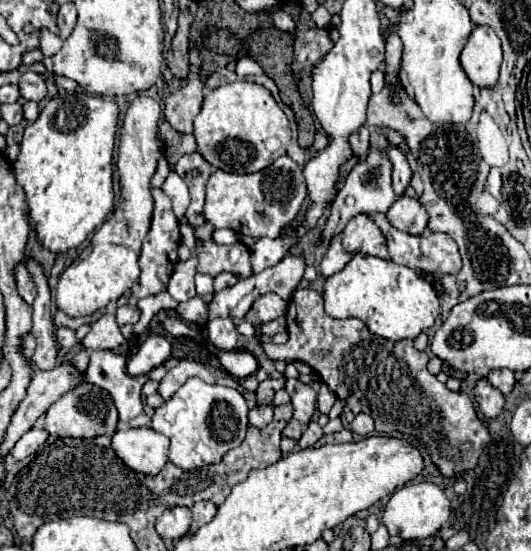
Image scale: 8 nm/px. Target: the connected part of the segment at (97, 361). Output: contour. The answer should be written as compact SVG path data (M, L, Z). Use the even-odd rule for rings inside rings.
M90 351L90 365L84 379L112 395L112 401L120 413L120 421L142 415L142 385L138 379L126 373L126 357L114 351Z

